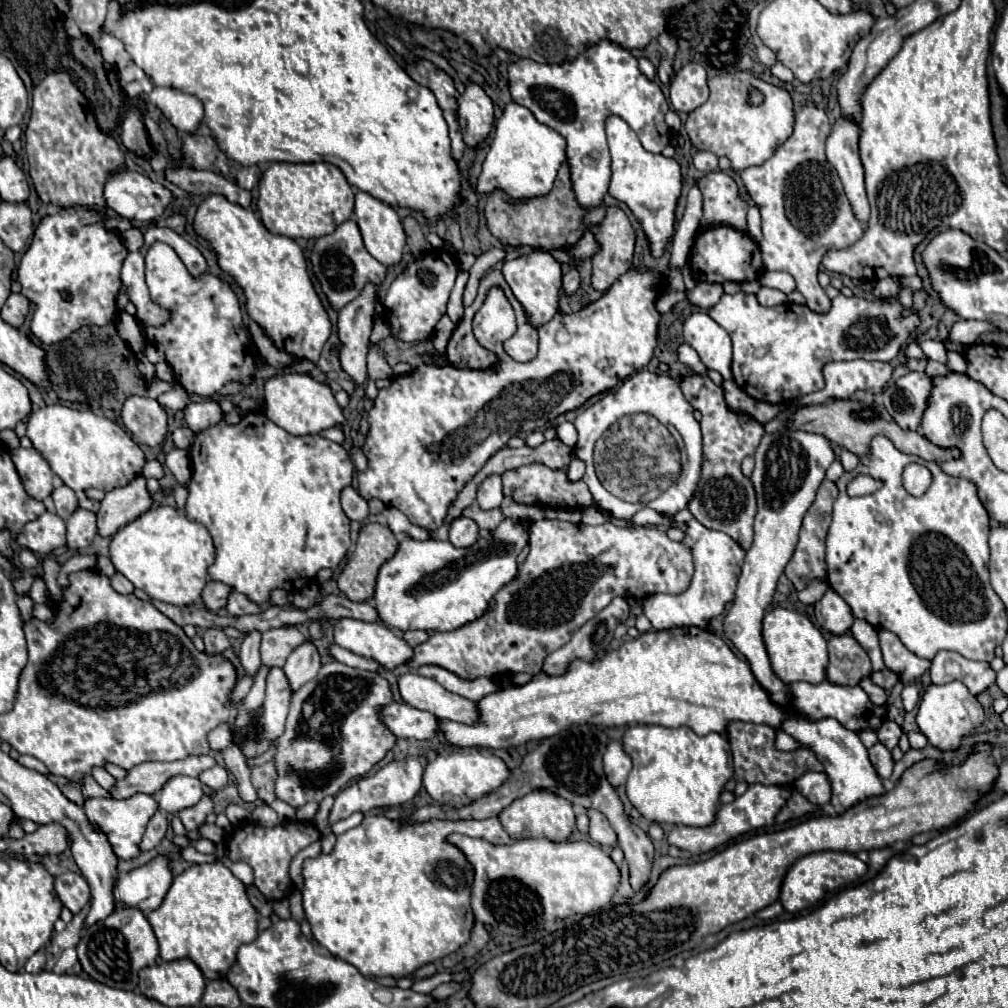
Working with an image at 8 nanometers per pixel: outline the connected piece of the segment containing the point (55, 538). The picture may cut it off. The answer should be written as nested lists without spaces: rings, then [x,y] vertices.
[[[43,512],[37,520],[31,520],[23,526],[13,544],[29,548],[39,556],[49,556],[53,550],[65,546],[65,522],[57,514]]]

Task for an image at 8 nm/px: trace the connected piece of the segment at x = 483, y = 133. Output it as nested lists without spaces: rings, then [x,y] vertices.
[[[471,82],[467,84],[465,92],[461,94],[459,102],[459,126],[465,140],[465,146],[477,148],[481,142],[487,140],[493,122],[495,122],[495,106],[485,90]]]

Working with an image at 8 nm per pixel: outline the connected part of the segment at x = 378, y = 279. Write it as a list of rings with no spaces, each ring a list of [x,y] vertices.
[[[347,220],[347,222],[339,224],[333,234],[319,238],[311,250],[309,260],[313,266],[313,274],[319,280],[321,290],[327,296],[327,300],[335,312],[339,312],[343,306],[347,306],[351,300],[355,300],[361,294],[361,290],[365,288],[365,284],[373,284],[375,288],[379,288],[387,274],[387,268],[383,264],[375,262],[375,258],[371,258],[371,254],[367,254],[367,248],[363,246],[363,238],[359,234],[359,226],[355,220]]]

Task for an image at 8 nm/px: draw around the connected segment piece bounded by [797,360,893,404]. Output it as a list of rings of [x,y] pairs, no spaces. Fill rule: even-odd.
[[[829,362],[823,368],[825,388],[811,396],[801,396],[797,404],[825,402],[827,398],[851,398],[857,392],[881,394],[893,376],[893,366],[889,362]]]

